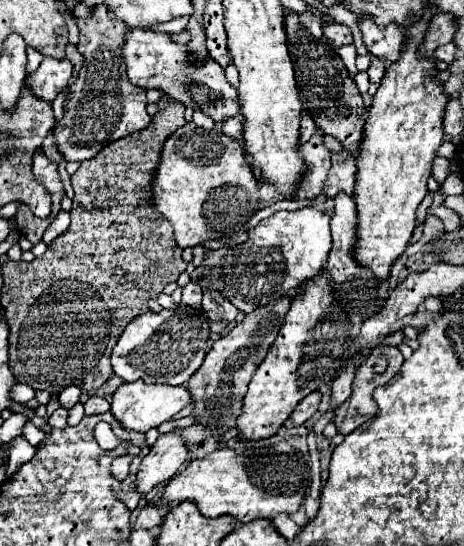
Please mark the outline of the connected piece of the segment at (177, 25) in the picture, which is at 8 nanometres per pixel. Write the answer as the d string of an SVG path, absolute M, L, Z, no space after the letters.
M177 17L177 19L171 19L171 21L167 21L167 23L155 25L153 31L169 33L169 35L173 35L173 33L183 33L185 27L187 27L187 23L189 23L189 17Z

